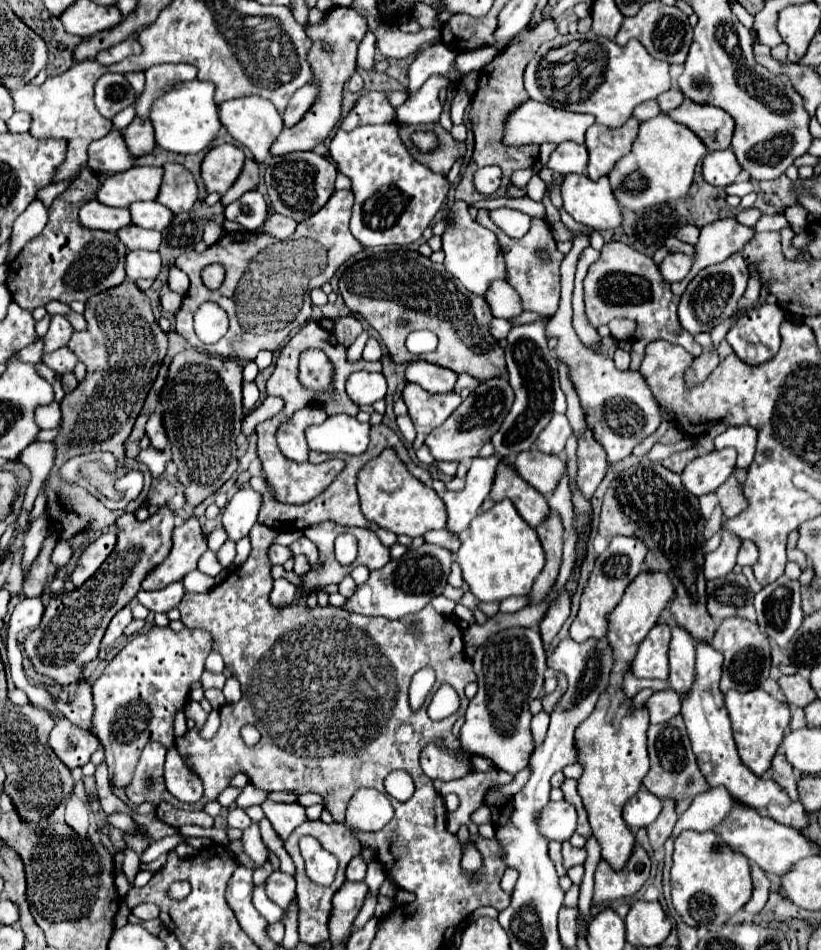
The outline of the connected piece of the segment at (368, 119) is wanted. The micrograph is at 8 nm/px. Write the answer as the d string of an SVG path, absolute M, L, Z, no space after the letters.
M362 92L354 108L340 122L342 130L354 130L364 124L388 124L396 120L396 112L382 92Z

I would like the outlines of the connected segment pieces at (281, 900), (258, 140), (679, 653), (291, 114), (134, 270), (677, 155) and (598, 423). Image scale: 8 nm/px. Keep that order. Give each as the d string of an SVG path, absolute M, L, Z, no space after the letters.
M272 872L266 882L266 894L270 900L274 900L280 908L286 908L288 902L296 896L296 880L282 872Z
M250 96L250 98L234 98L234 100L226 100L218 104L218 112L220 112L220 122L226 128L226 132L240 144L244 144L252 154L254 160L258 164L262 164L268 156L268 148L272 144L272 140L276 140L276 136L282 132L282 116L276 112L274 104L270 100L258 98L258 96Z
M672 626L670 640L670 684L684 694L694 680L694 638L680 626Z
M306 84L304 88L300 88L292 98L290 98L290 104L284 112L284 120L286 120L286 126L294 126L298 124L304 114L312 108L312 104L318 100L320 96L320 86L318 84Z
M132 250L126 254L126 276L130 280L156 278L160 272L160 254L148 250Z
M658 114L656 118L642 122L632 150L622 156L608 174L616 202L624 210L642 210L684 198L690 190L694 168L706 152L706 146L692 130L674 122L666 114Z
M560 210L560 214L562 214L564 226L570 232L574 232L576 236L572 238L572 250L562 260L562 268L560 268L562 300L560 300L558 312L550 318L550 322L546 326L546 337L558 338L556 356L570 366L570 376L578 390L578 396L580 396L580 402L582 402L582 408L586 414L586 422L588 422L590 430L594 432L596 440L604 446L604 450L608 454L608 462L618 462L618 460L624 460L626 456L630 456L634 446L640 444L646 436L656 432L656 428L662 422L662 416L658 410L658 402L652 396L652 390L640 372L636 372L636 370L620 372L620 370L616 370L612 358L606 358L600 352L592 352L580 344L580 338L576 336L576 332L572 328L572 288L574 288L576 262L578 262L580 252L590 246L592 228L578 224L564 210Z

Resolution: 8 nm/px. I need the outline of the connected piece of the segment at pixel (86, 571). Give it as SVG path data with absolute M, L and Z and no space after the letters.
M106 532L106 534L102 534L100 538L96 538L96 540L82 552L82 556L78 558L76 568L74 568L72 576L70 576L70 580L74 582L76 588L80 588L80 586L102 566L102 562L110 556L110 552L114 550L114 546L116 546L116 534Z

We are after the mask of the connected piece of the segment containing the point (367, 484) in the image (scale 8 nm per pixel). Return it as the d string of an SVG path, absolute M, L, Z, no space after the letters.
M384 448L380 456L370 460L358 472L358 496L362 514L376 522L380 528L394 534L408 534L412 538L426 534L428 530L440 530L446 526L446 508L438 494L416 480L392 448Z

